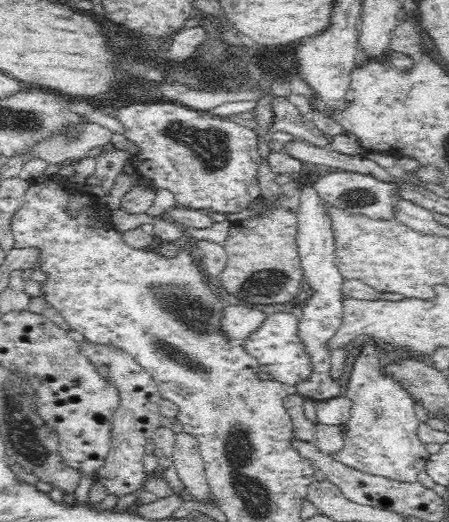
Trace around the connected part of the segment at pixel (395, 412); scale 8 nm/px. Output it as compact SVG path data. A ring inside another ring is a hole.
M362 356L354 364L354 372L346 381L345 393L352 402L349 417L346 419L343 431L343 443L337 451L328 451L326 454L342 464L373 475L382 475L394 480L414 482L418 474L424 471L429 456L426 443L419 439L417 428L421 421L416 418L414 400L403 388L378 369L378 356Z

